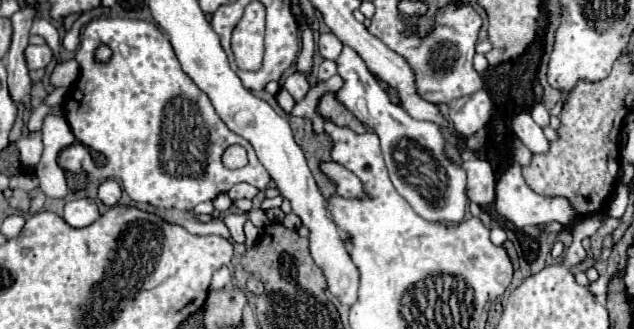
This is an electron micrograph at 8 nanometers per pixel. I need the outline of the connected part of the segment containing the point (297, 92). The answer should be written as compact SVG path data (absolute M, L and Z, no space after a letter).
M292 73L290 77L286 77L284 89L288 89L288 93L294 97L294 101L302 101L310 89L310 83L306 81L306 77L302 73Z

